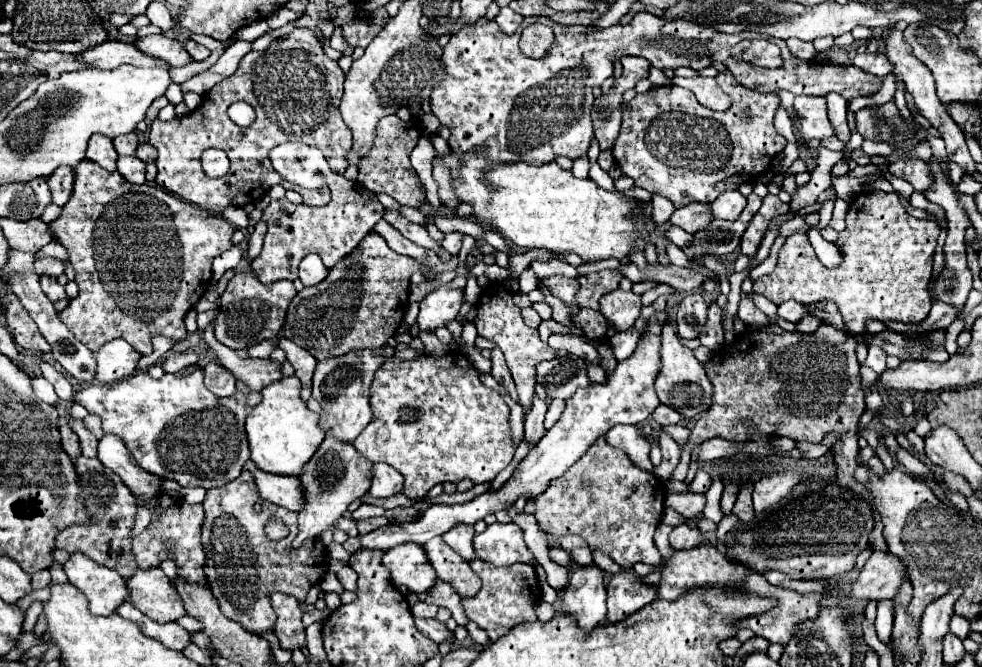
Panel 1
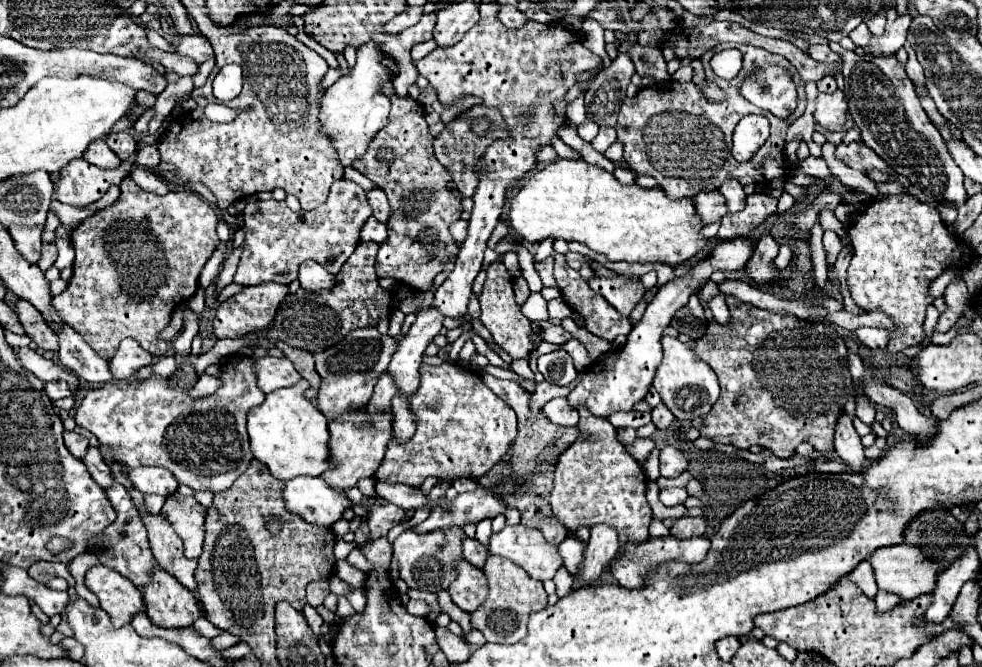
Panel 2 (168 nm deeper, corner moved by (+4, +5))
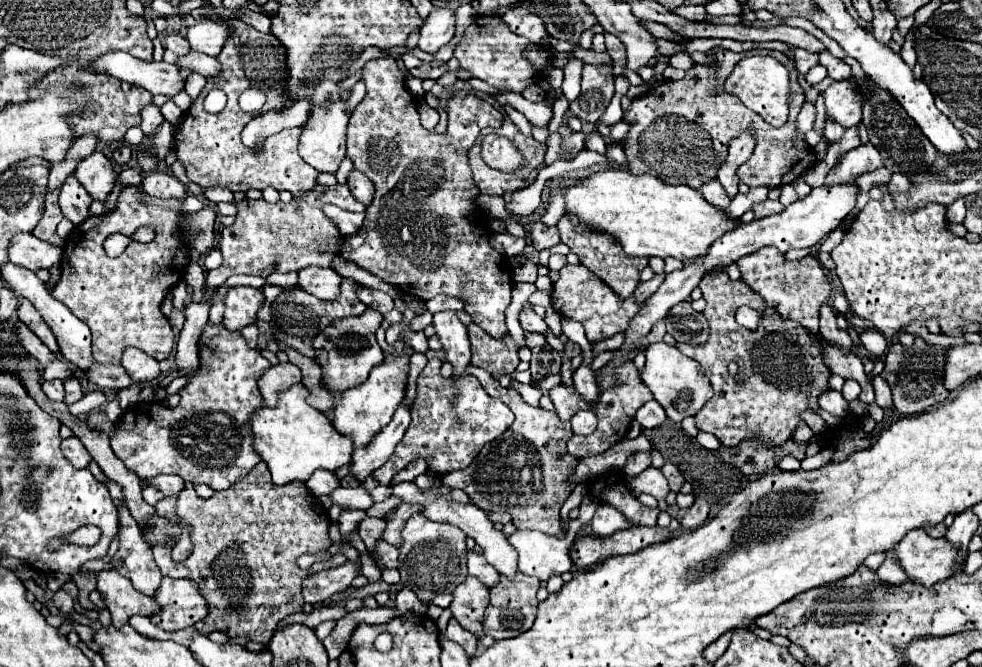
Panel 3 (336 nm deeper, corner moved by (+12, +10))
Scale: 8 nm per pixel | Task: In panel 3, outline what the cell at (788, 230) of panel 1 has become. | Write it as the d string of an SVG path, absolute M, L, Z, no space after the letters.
M863 144L855 150L849 150L843 162L825 178L825 184L843 184L859 178L865 172L873 172L883 166L883 158L873 144Z

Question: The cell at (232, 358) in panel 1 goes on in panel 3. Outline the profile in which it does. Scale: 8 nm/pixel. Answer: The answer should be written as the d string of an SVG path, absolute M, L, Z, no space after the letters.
M277 364L267 370L267 374L259 380L259 390L263 394L263 402L267 406L277 406L279 394L289 390L293 384L301 382L301 370L293 364Z

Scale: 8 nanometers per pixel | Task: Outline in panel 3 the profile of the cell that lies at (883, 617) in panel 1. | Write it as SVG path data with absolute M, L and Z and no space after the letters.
M889 550L889 552L887 552L887 558L885 558L885 562L879 566L877 574L879 574L879 578L881 578L883 582L887 582L887 584L901 584L901 582L907 580L905 570L901 568L899 560L895 558L895 550Z

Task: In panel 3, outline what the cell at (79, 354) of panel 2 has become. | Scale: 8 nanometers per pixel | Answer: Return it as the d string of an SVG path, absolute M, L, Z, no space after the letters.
M95 362L95 366L85 376L89 382L103 386L103 388L113 388L113 390L129 388L133 384L131 376L125 372L123 366L103 366Z

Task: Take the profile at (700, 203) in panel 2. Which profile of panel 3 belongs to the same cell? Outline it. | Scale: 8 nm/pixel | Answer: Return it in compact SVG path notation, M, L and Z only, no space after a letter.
M717 178L709 180L707 184L703 184L703 186L701 186L701 192L703 192L703 196L705 196L707 202L713 202L713 204L719 206L719 208L727 208L729 202L731 202L729 196L727 196L727 192L723 190L723 186L719 184Z

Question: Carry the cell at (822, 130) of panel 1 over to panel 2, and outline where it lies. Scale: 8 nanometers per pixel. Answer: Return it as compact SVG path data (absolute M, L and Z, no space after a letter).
M841 91L835 93L819 93L815 101L815 123L827 131L841 131L843 123L847 121L847 103Z

